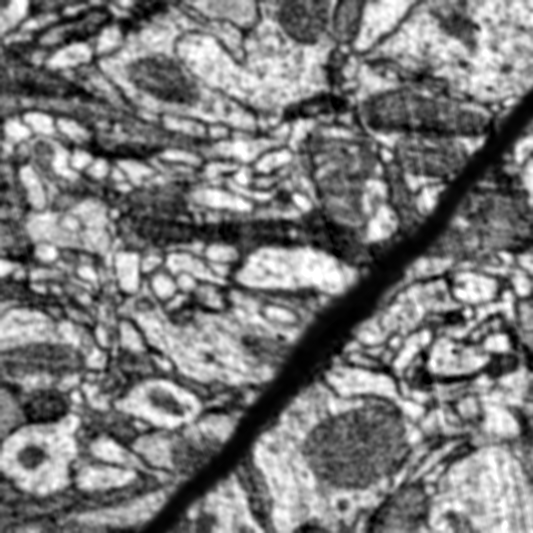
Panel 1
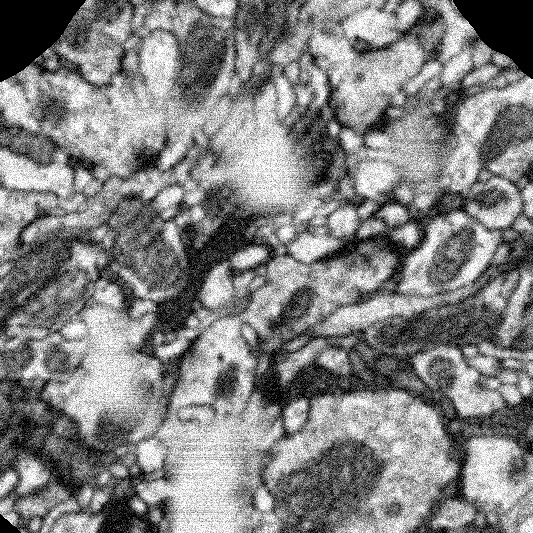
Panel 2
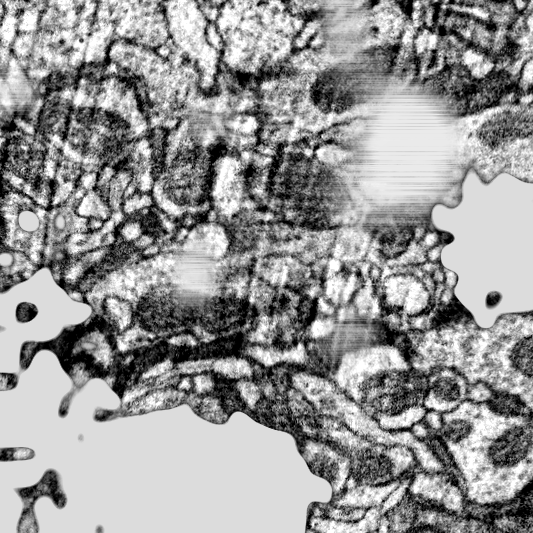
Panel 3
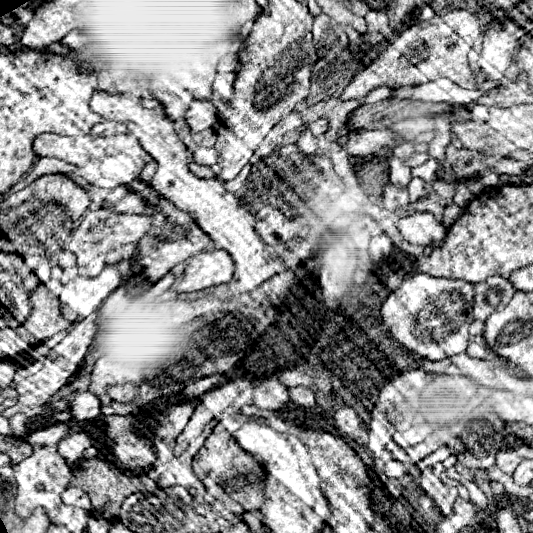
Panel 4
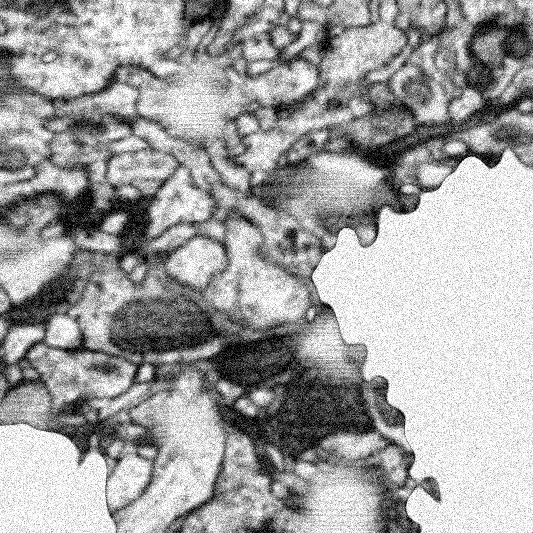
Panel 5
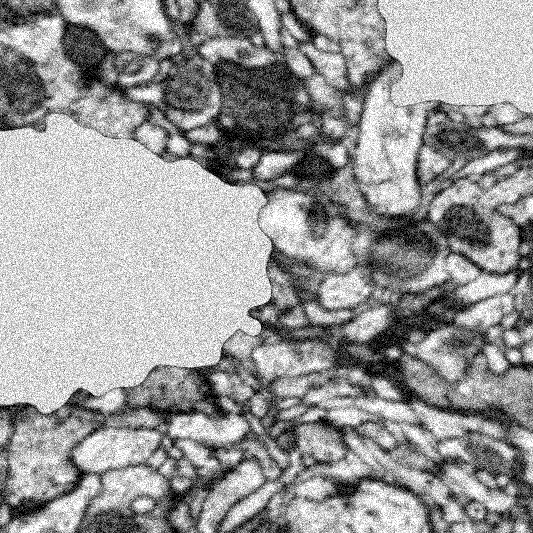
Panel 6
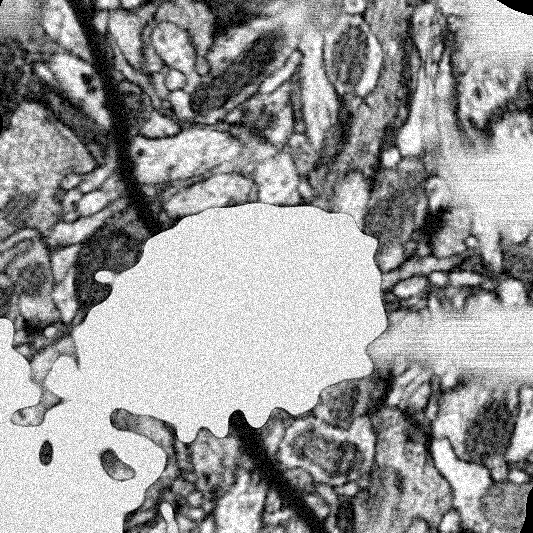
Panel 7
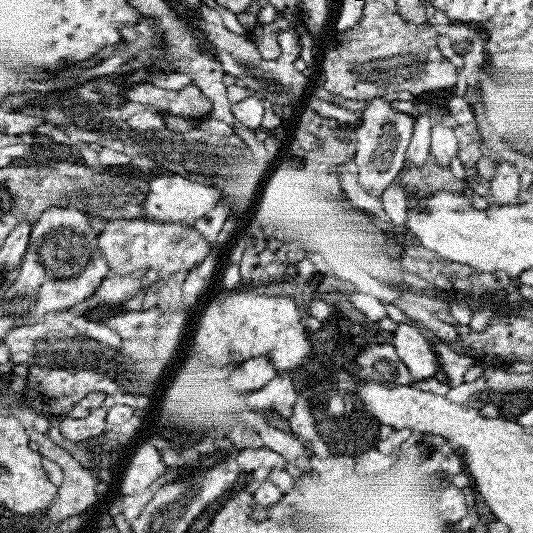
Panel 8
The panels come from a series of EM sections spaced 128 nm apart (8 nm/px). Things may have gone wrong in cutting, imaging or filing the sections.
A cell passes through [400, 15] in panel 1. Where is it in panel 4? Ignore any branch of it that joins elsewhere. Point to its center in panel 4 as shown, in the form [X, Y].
[217, 212]

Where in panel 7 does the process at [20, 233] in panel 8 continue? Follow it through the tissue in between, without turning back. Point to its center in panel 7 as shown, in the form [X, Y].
[357, 2]

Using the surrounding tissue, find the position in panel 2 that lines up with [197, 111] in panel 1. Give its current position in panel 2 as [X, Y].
[201, 97]

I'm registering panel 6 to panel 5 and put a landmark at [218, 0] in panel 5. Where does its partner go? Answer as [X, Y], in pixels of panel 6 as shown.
[239, 526]

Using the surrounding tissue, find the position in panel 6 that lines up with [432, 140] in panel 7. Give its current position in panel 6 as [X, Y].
[402, 437]

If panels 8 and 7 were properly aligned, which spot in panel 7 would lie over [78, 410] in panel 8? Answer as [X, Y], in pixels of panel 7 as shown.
[190, 50]

